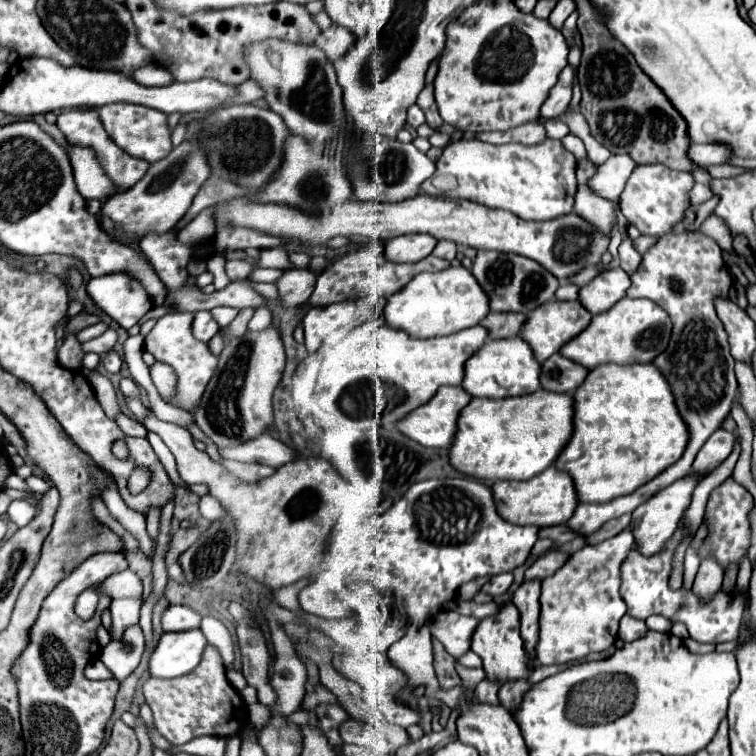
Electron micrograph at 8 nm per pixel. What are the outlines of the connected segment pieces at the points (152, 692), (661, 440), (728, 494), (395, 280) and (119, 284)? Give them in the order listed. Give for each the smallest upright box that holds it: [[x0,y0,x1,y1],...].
[[142,644,246,746],[554,364,688,504],[700,478,752,566],[310,242,450,306],[86,272,152,330]]

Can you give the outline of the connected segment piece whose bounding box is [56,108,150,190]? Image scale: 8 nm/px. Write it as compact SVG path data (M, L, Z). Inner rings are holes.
M88 108L88 110L62 112L62 114L58 116L56 126L62 130L62 134L66 136L68 144L72 144L72 146L82 146L82 148L86 148L86 146L92 148L94 154L96 154L96 158L98 158L98 162L100 162L100 166L104 168L104 172L108 174L108 178L114 182L114 186L120 188L120 190L132 188L136 182L140 182L140 180L144 178L146 170L150 168L150 162L126 154L124 150L120 150L120 148L110 140L110 136L106 134L106 130L104 130L104 126L102 126L102 120L100 120L100 116L98 116L98 110Z

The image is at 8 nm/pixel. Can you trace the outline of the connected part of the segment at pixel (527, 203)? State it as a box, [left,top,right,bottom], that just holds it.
[422,140,576,220]

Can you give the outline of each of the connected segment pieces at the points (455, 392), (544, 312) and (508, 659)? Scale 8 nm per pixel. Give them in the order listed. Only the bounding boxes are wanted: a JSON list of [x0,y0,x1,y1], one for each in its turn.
[[396,386,470,448],[520,300,592,362],[472,604,534,686]]

